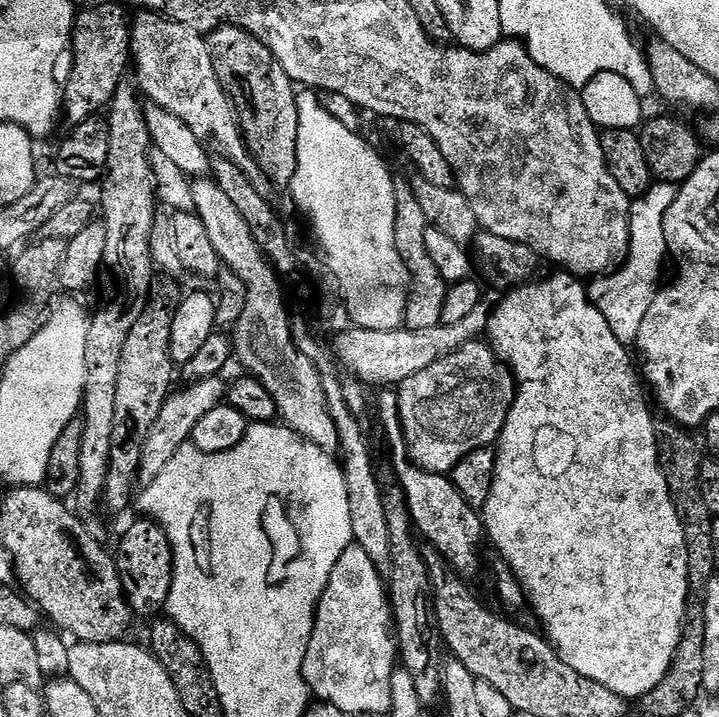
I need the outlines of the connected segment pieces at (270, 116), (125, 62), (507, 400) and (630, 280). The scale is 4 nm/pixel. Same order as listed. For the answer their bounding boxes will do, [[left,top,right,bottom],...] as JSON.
[[210,24,298,185],[62,4,131,119],[398,343,517,473],[587,181,679,346]]

